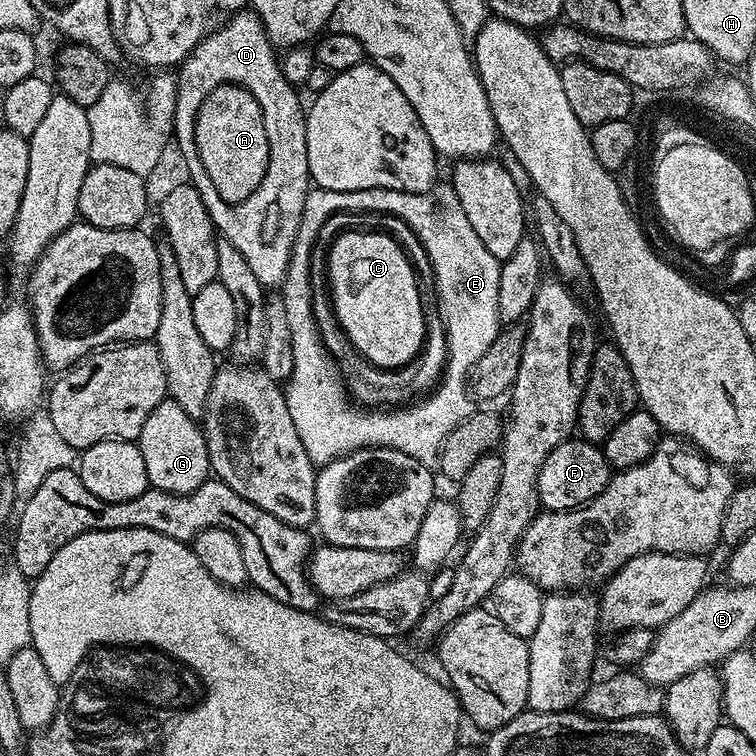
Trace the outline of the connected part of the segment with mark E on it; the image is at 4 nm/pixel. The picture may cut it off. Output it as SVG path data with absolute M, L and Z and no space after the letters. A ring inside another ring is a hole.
M440 182L432 187L429 192L414 192L411 194L399 192L398 190L386 190L385 188L371 188L370 190L358 190L357 192L335 192L334 190L313 187L309 191L308 197L306 198L306 206L302 210L302 222L298 226L298 234L294 238L294 246L290 254L290 266L286 270L286 278L282 285L282 295L284 305L286 306L286 319L290 322L290 338L294 342L294 370L292 371L292 377L286 382L284 397L286 398L286 406L290 406L290 418L294 418L294 430L298 430L298 438L302 438L302 446L306 448L306 454L311 458L313 464L317 466L329 464L330 461L336 460L339 456L345 456L347 452L356 452L360 448L393 448L410 458L414 458L418 462L429 466L435 465L436 455L440 453L440 447L446 438L446 434L450 434L450 430L454 430L454 426L461 424L474 411L474 401L468 395L468 371L470 370L470 366L474 366L474 362L478 362L478 358L482 358L482 354L486 354L490 342L494 342L494 338L502 331L500 315L498 314L499 273L500 261L494 258L494 254L490 254L490 250L486 250L486 246L482 246L482 242L478 239L478 234L474 234L474 226L470 226L469 220L466 219L466 214L462 210L462 202L458 202L451 183L444 182L443 184L443 182ZM371 211L379 212L385 216L396 216L402 222L406 222L406 226L410 226L410 230L414 230L414 234L422 242L422 246L430 258L433 269L439 270L436 272L436 294L440 306L440 317L444 323L446 342L448 343L448 363L445 367L443 377L435 389L427 393L423 398L417 399L411 406L396 406L391 410L373 410L371 407L361 406L359 403L354 402L348 387L344 383L338 382L336 360L329 354L328 347L319 339L318 324L314 322L314 306L312 305L312 295L310 294L310 250L314 246L314 238L318 238L318 230L322 230L322 222L326 222L326 218L330 218L335 212L351 212L353 214L359 214L361 212L361 214L367 214Z

